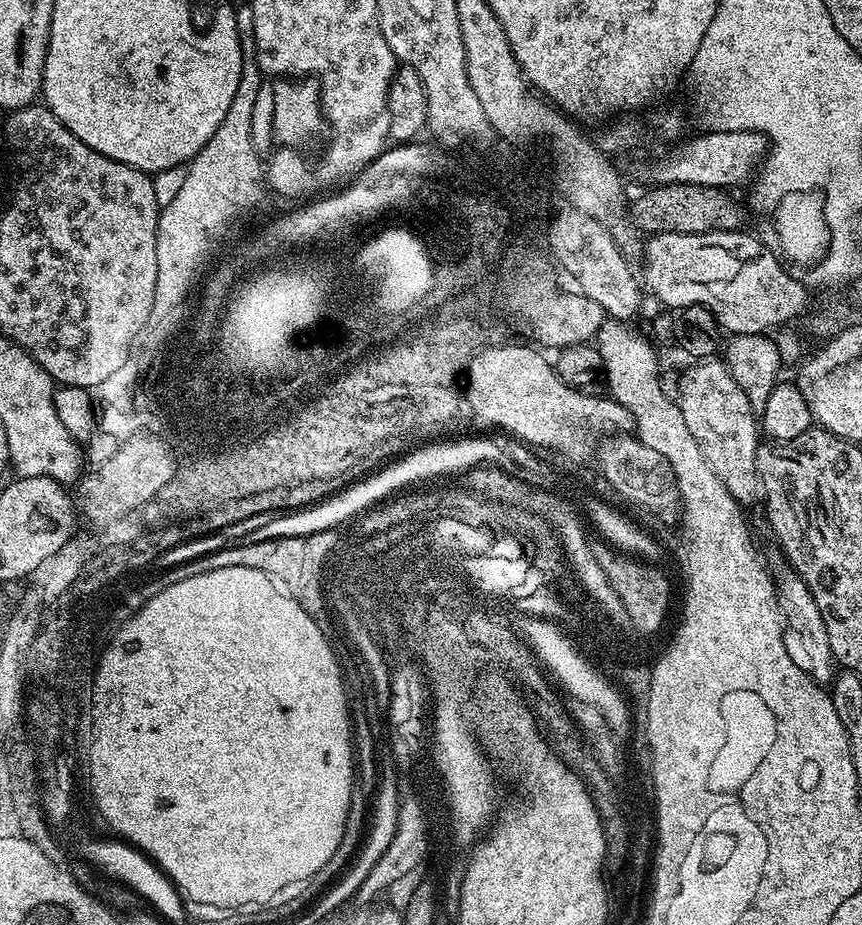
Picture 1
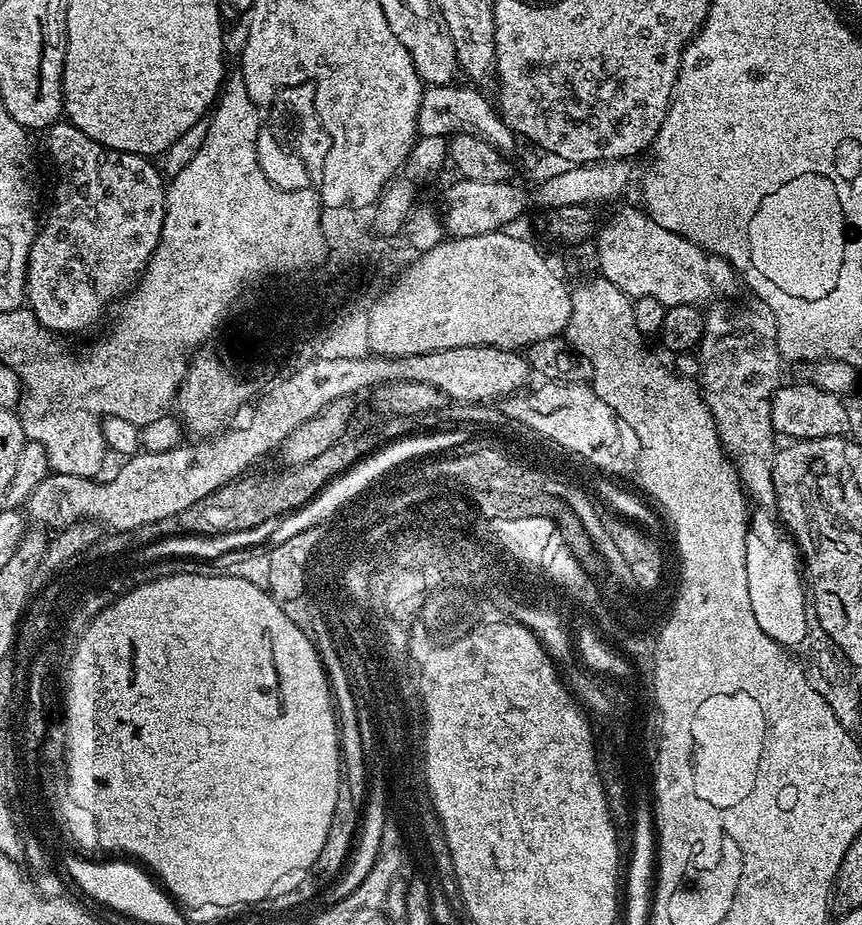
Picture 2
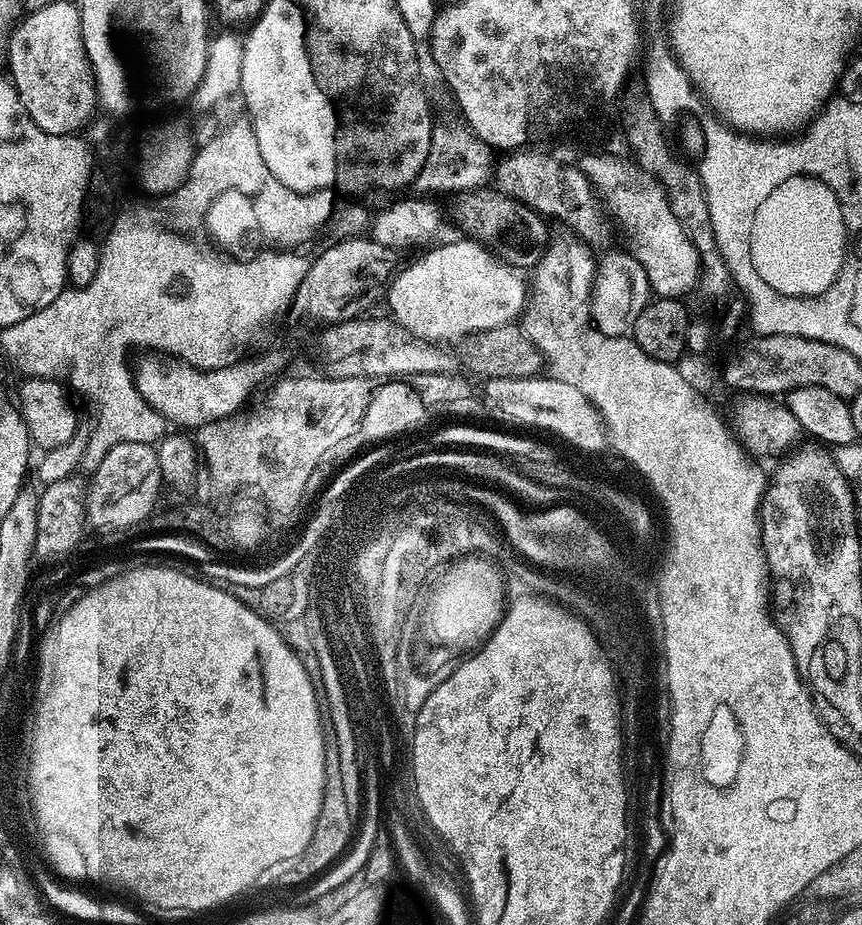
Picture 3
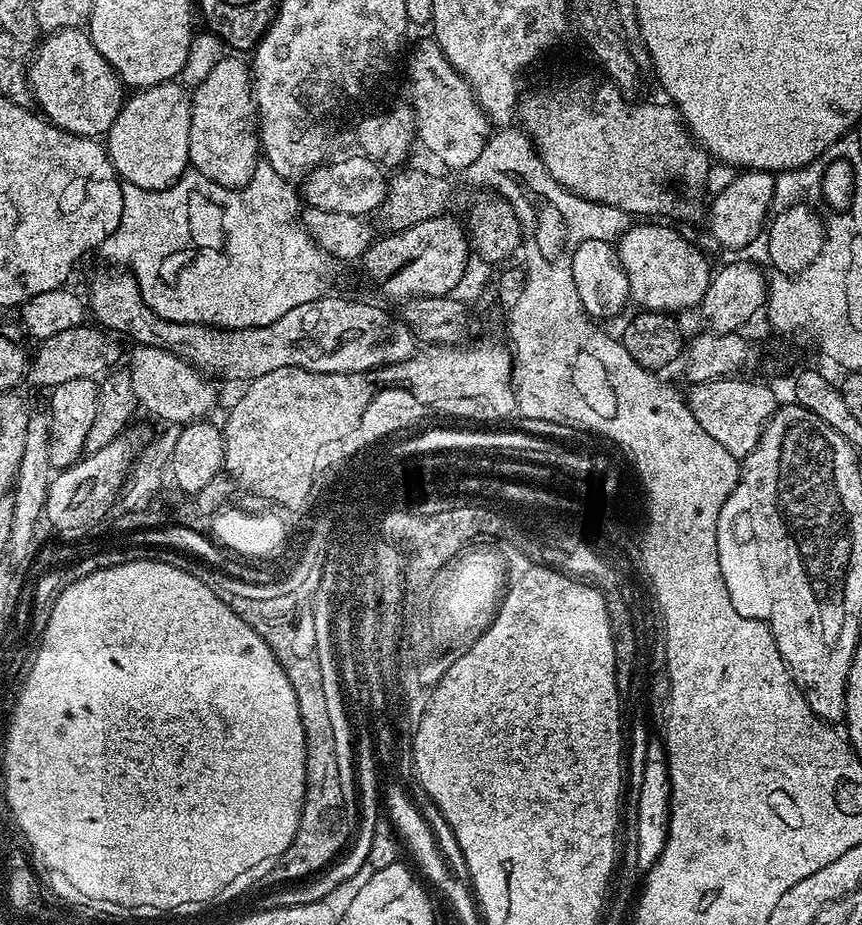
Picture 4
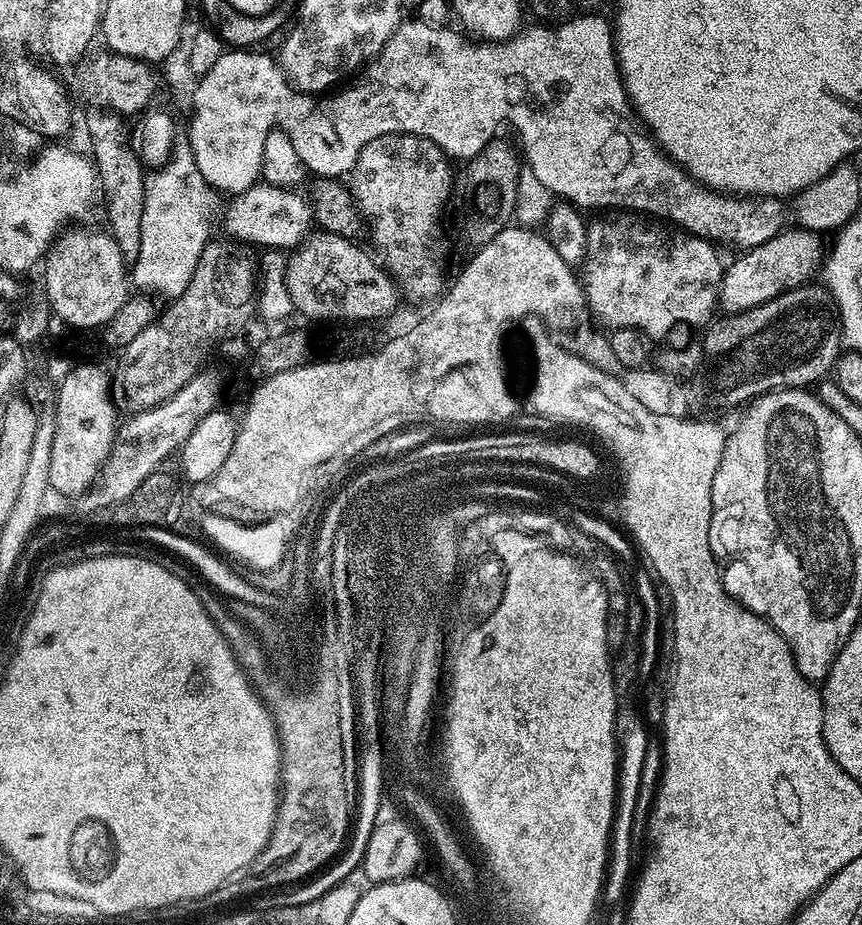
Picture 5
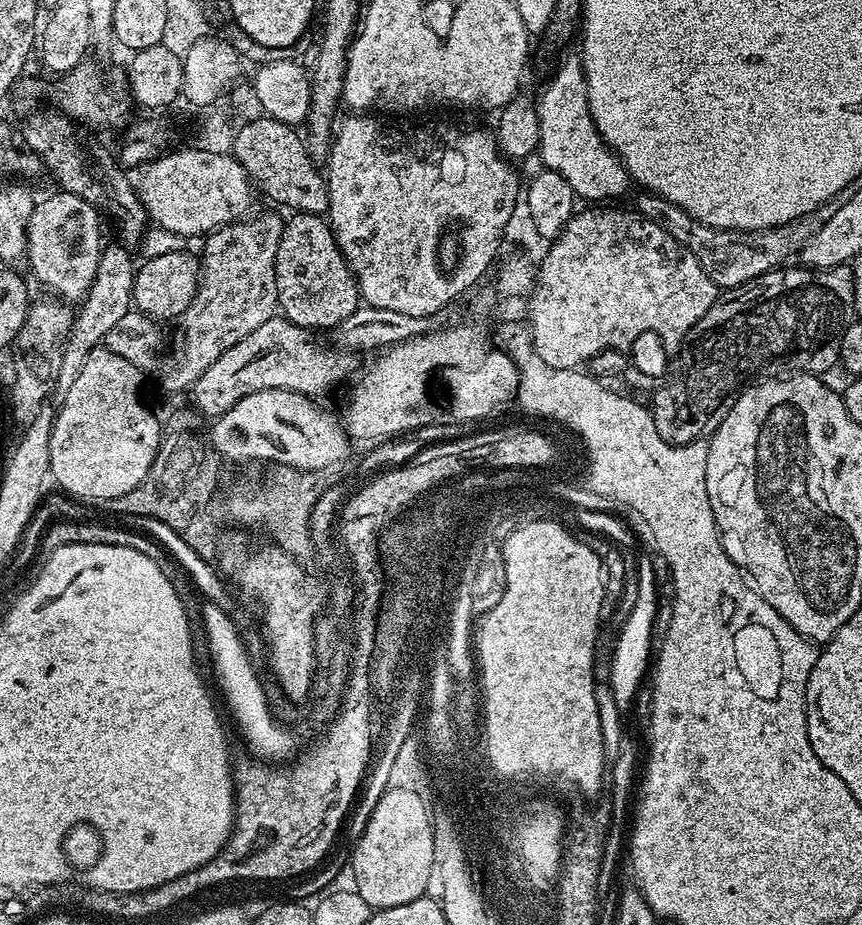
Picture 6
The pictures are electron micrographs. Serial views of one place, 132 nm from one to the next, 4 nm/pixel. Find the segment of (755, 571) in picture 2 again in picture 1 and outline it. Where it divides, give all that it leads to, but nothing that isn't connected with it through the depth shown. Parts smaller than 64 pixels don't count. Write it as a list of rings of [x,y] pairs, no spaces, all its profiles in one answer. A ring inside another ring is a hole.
[[[708,358],[703,362],[696,362],[692,369],[680,380],[680,413],[682,422],[686,422],[686,430],[692,435],[692,443],[698,449],[708,468],[726,486],[726,490],[741,506],[757,503],[758,493],[761,491],[760,474],[756,471],[756,455],[762,447],[762,429],[758,423],[757,413],[752,411],[750,400],[734,382],[734,374],[730,374],[728,365],[720,358]],[[785,570],[774,580],[776,586],[776,603],[780,606],[780,615],[784,625],[784,643],[788,645],[788,653],[798,666],[810,679],[821,686],[833,683],[838,668],[832,659],[832,647],[830,646],[830,634],[826,630],[826,622],[818,610],[818,602],[810,594],[804,581],[791,570]]]

